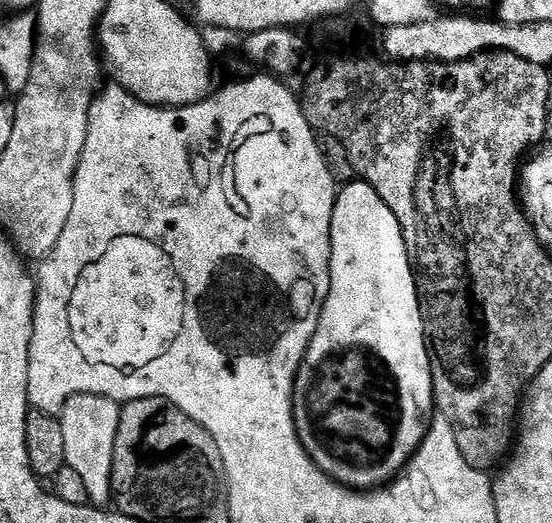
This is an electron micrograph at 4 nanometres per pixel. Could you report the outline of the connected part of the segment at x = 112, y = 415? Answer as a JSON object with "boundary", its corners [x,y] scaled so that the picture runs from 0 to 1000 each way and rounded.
{"boundary":[[[138,755],[118,771],[107,799],[114,820],[114,859],[121,891],[143,904],[161,945],[163,964],[196,964],[205,945],[201,897],[208,836],[219,803],[219,778],[205,763],[185,755]]]}

